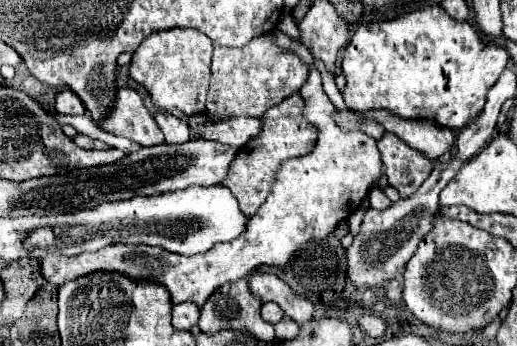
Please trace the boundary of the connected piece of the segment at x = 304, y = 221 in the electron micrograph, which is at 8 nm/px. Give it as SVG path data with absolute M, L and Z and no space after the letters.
M276 30L273 35L278 46L298 55L310 69L310 77L300 89L300 95L304 99L302 115L318 131L318 141L312 153L282 163L270 197L256 211L256 215L248 219L246 231L228 243L216 243L214 249L206 253L196 253L192 257L170 253L162 247L122 243L108 245L96 253L80 253L76 257L48 253L38 259L40 273L46 283L50 283L52 287L60 287L66 281L74 281L96 271L106 271L126 275L134 281L162 285L164 289L168 289L172 303L192 301L196 305L202 305L202 301L206 301L206 297L210 297L216 287L246 277L260 265L284 267L294 251L314 239L326 239L344 219L348 219L360 207L360 203L368 197L372 183L382 175L384 169L380 151L376 149L376 139L368 137L360 129L344 131L336 123L338 113L322 87L322 77L314 65L314 57L310 55L310 51L280 30Z

